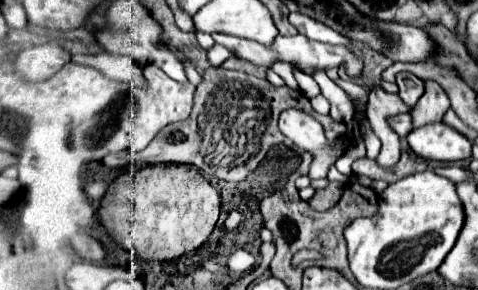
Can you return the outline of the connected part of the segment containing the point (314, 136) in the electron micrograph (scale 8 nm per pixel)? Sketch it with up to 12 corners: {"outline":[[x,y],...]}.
{"outline":[[295,108],[281,114],[279,130],[313,156],[309,178],[327,170],[347,148],[329,144],[321,124]]}

